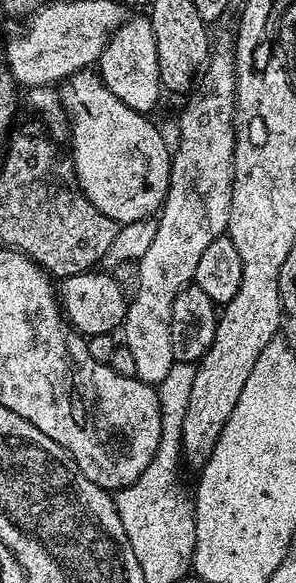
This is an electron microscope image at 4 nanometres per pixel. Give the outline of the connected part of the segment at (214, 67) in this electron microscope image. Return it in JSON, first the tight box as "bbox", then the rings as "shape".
{"bbox":[122,41,236,384],"shape":[[[231,41],[224,42],[221,46],[213,45],[208,55],[206,63],[206,74],[208,70],[208,91],[204,94],[201,102],[192,102],[180,114],[180,139],[177,140],[176,146],[171,151],[172,171],[170,172],[170,180],[168,181],[168,195],[164,197],[164,205],[158,211],[156,218],[156,231],[154,232],[154,241],[150,244],[150,248],[146,248],[144,255],[138,259],[140,271],[138,272],[138,292],[130,299],[128,303],[128,311],[124,317],[124,325],[122,327],[123,345],[130,348],[130,353],[134,356],[134,372],[136,377],[142,382],[149,384],[159,384],[170,370],[174,359],[172,356],[172,345],[170,344],[170,312],[174,308],[174,300],[178,296],[178,292],[184,286],[189,285],[195,276],[195,269],[198,260],[201,259],[202,252],[206,246],[214,239],[223,235],[228,228],[228,213],[230,212],[230,200],[232,199],[232,169],[234,168],[234,148],[236,147],[236,47]]]}

